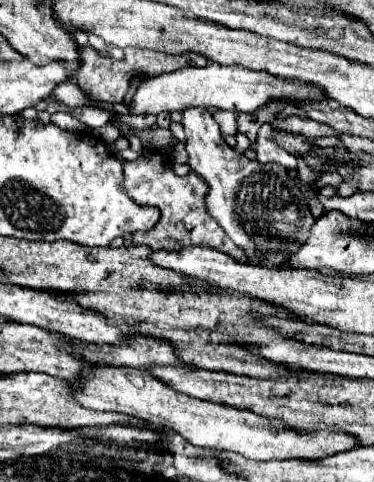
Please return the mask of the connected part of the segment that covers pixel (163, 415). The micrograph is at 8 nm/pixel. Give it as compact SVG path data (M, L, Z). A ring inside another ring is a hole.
M99 367L91 381L75 383L79 387L77 399L83 407L93 411L117 411L145 419L157 427L177 431L191 445L215 451L235 451L253 461L285 461L285 459L321 459L355 447L355 441L333 429L291 429L283 421L271 421L249 411L233 409L219 403L201 401L185 393L177 393L163 381L155 379L143 369L115 369Z

